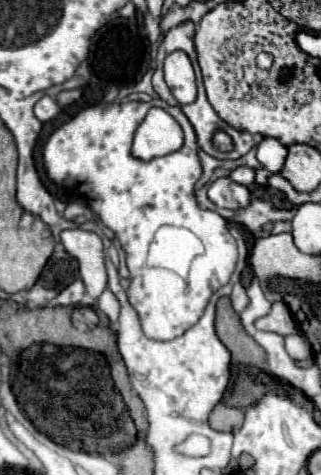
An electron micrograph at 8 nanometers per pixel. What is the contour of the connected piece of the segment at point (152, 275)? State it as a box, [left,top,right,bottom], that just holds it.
[43,97,237,341]

